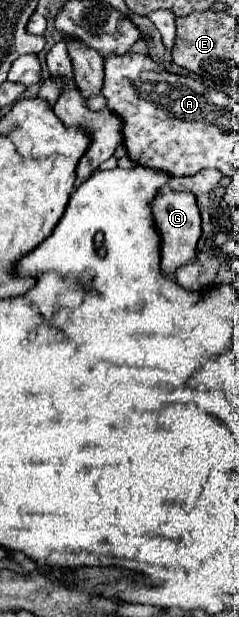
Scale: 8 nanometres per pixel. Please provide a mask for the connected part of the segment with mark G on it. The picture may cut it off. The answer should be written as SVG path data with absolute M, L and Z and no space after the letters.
M158 193L152 201L152 215L156 229L160 233L160 243L168 243L168 275L180 267L190 263L196 257L196 243L200 239L200 213L196 207L194 193Z

